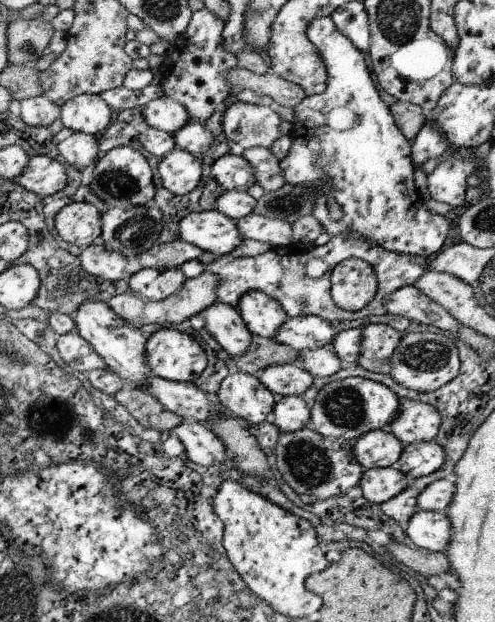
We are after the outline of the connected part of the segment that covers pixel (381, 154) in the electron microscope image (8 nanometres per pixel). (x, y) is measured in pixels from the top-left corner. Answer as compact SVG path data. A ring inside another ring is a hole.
M330 16L312 19L306 29L306 37L318 49L326 65L327 85L324 93L310 95L293 108L296 121L291 132L292 149L280 161L284 179L292 187L314 187L314 191L322 191L322 195L314 199L311 215L322 223L325 232L331 237L358 233L383 249L405 255L428 258L439 253L446 247L446 239L451 233L449 221L428 210L423 203L414 181L412 145L398 130L390 107L380 97L368 71L364 53L358 51L358 47L354 47L354 43L338 31ZM328 199L334 199L341 207L344 213L342 219L331 220Z

